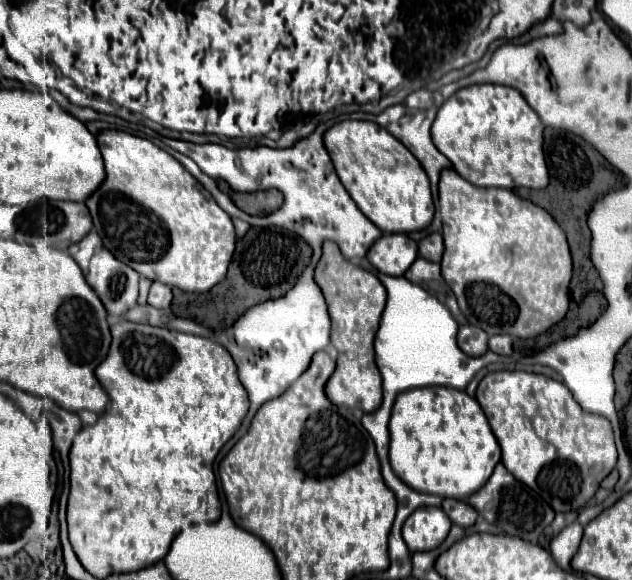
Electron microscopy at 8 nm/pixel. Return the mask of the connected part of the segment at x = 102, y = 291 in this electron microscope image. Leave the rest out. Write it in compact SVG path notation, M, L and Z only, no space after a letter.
M91 230L81 242L71 244L69 254L81 266L87 282L99 294L101 302L105 304L105 308L107 308L107 312L111 316L121 316L121 314L125 314L127 310L131 310L137 304L139 274L133 268L125 266L123 262L117 262L117 258L113 258L113 254L109 254L109 250L105 250L105 246L101 244L101 238L99 238L99 234L95 230Z

